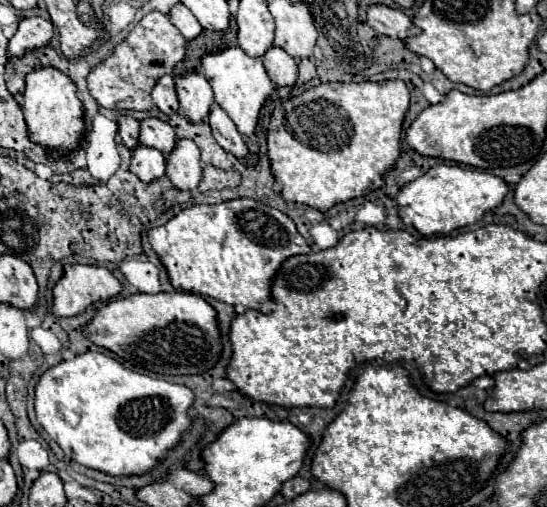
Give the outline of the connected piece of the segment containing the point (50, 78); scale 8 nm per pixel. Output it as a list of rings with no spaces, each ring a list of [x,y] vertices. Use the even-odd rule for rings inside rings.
[[[38,67],[36,71],[26,75],[26,91],[22,99],[22,111],[24,119],[30,131],[30,139],[42,147],[54,149],[54,147],[66,147],[74,149],[78,147],[82,139],[84,129],[84,109],[82,101],[76,95],[76,85],[56,67]]]

